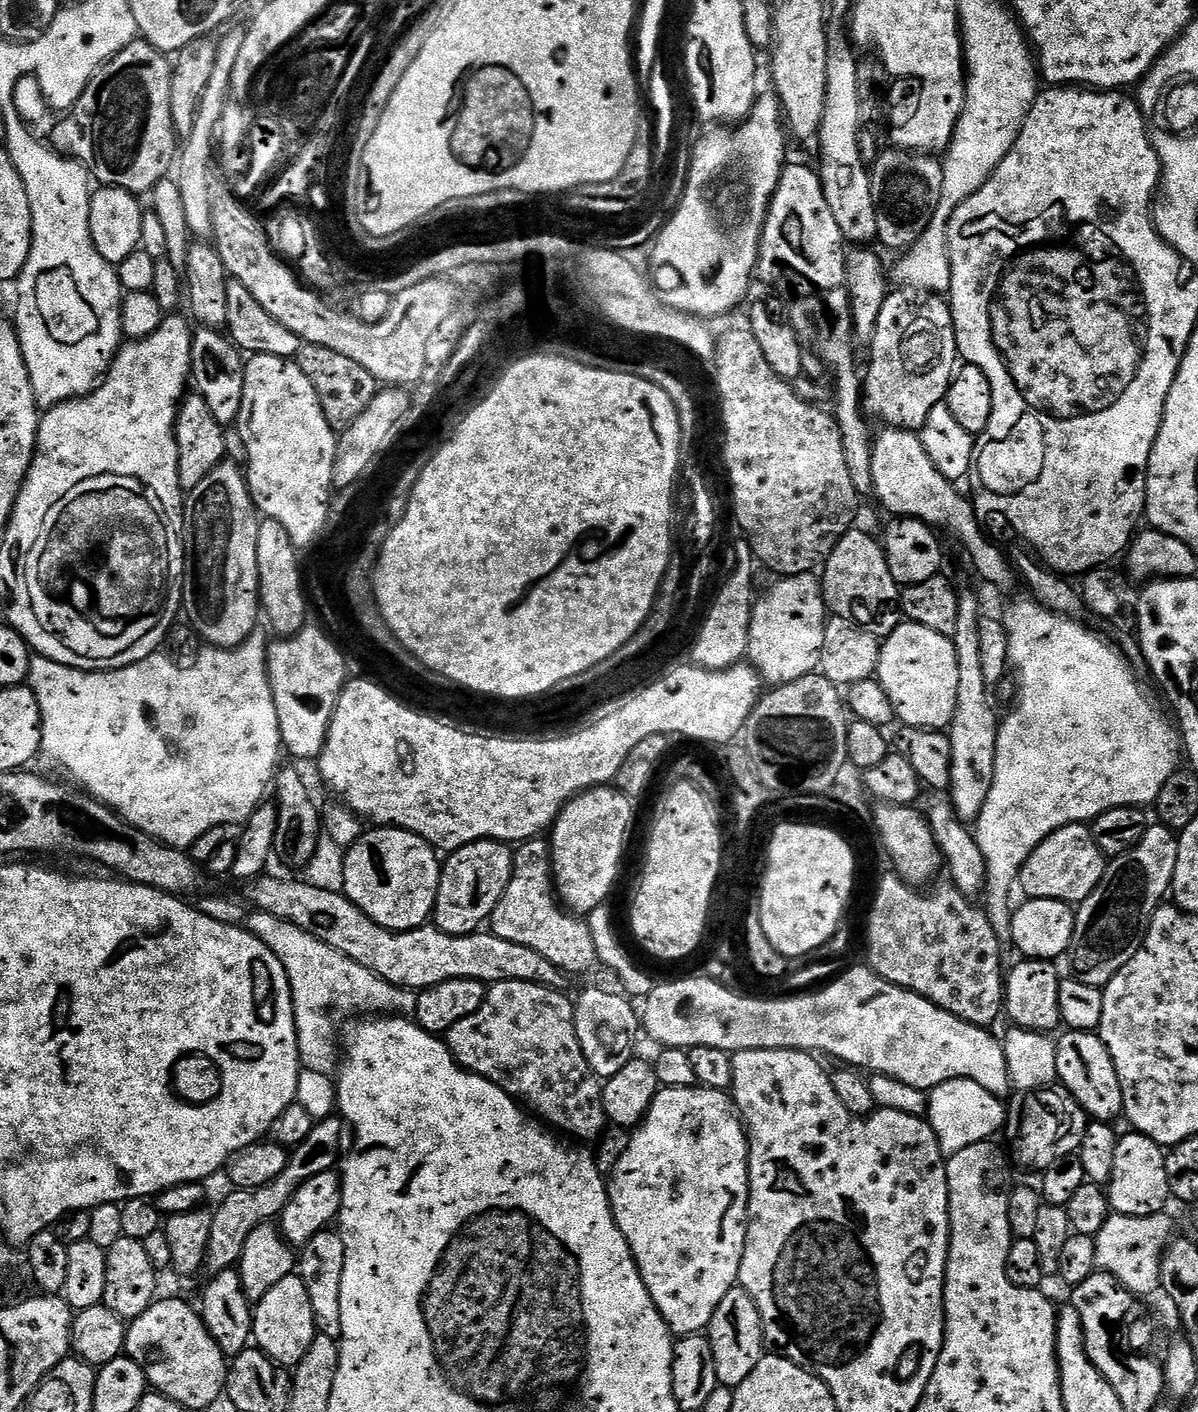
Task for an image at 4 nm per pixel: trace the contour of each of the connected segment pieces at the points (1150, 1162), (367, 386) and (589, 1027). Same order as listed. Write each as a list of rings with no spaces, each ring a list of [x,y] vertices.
[[[1129,1131],[1129,1136],[1121,1135],[1114,1150],[1114,1170],[1106,1185],[1108,1207],[1115,1215],[1130,1218],[1159,1216],[1170,1201],[1168,1179],[1166,1178],[1166,1152],[1160,1145],[1141,1132]]]
[[[304,344],[294,359],[302,374],[310,378],[310,386],[314,386],[318,394],[322,414],[326,414],[326,422],[330,422],[334,429],[349,428],[354,418],[358,418],[358,414],[362,414],[362,410],[366,410],[376,396],[378,381],[370,374],[370,370],[366,370],[366,366],[358,366],[354,358],[345,358],[335,350],[326,350],[326,346]]]
[[[588,988],[581,994],[580,1000],[575,1001],[578,1042],[590,1070],[599,1076],[601,1081],[618,1074],[618,1070],[622,1070],[626,1062],[633,1060],[636,1031],[639,1033],[642,1028],[637,1009],[636,1012],[632,1009],[633,1001],[627,995],[617,992],[607,992],[604,988]]]

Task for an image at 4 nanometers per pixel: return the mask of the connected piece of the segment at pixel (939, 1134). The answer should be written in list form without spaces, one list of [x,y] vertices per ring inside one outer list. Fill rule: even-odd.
[[[875,1073],[870,1078],[869,1084],[879,1107],[915,1116],[926,1114],[928,1123],[935,1130],[939,1148],[946,1158],[958,1154],[958,1150],[973,1145],[974,1142],[992,1140],[995,1132],[1004,1124],[1004,1102],[1001,1097],[990,1094],[978,1082],[971,1082],[966,1078],[952,1079],[945,1084],[939,1084],[928,1093],[923,1089],[908,1086],[892,1076],[880,1073]]]

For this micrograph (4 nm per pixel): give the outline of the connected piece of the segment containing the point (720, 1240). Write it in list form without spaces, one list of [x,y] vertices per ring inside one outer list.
[[[661,1088],[654,1098],[644,1121],[631,1133],[624,1153],[616,1160],[612,1168],[612,1176],[607,1177],[608,1197],[614,1218],[628,1240],[634,1262],[640,1271],[642,1282],[646,1282],[646,1290],[650,1290],[650,1298],[654,1298],[654,1306],[662,1314],[673,1337],[694,1336],[703,1333],[708,1323],[714,1318],[714,1310],[718,1310],[718,1302],[726,1298],[731,1288],[737,1287],[740,1279],[740,1263],[746,1246],[748,1233],[748,1134],[734,1107],[734,1101],[728,1092],[719,1092],[713,1088]]]

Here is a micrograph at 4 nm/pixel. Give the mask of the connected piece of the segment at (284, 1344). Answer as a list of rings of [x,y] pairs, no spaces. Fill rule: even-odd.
[[[298,1274],[282,1278],[278,1286],[266,1290],[266,1298],[255,1301],[252,1313],[252,1340],[255,1347],[285,1369],[295,1369],[306,1358],[317,1335],[314,1310],[310,1310],[310,1294]]]

